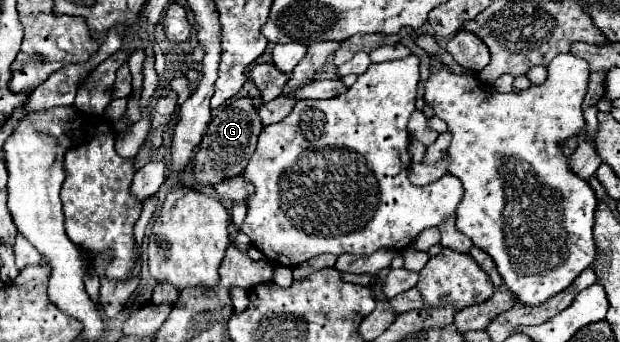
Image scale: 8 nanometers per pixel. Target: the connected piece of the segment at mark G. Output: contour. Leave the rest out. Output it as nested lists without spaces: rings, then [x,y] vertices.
[[[239,97],[223,107],[217,117],[205,129],[205,135],[199,143],[199,151],[195,155],[195,177],[201,185],[217,185],[227,175],[241,175],[245,165],[249,163],[257,137],[263,131],[263,123],[259,119],[257,107],[253,105],[251,97]]]

